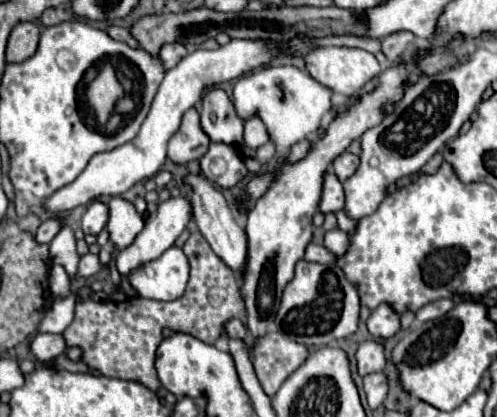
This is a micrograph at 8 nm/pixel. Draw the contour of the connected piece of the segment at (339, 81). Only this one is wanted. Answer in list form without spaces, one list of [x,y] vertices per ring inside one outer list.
[[[328,46],[328,48],[316,48],[312,50],[308,56],[304,56],[306,62],[306,70],[308,74],[320,82],[322,86],[330,88],[332,92],[340,92],[344,96],[356,96],[360,94],[366,84],[370,84],[374,78],[378,78],[382,74],[382,68],[376,60],[374,54],[360,50],[360,48],[336,48],[336,46]]]

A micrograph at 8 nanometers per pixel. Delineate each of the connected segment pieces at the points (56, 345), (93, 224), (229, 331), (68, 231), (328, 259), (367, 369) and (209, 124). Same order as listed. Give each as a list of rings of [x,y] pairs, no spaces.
[[[38,332],[30,342],[30,352],[32,352],[32,356],[38,364],[50,362],[58,354],[62,354],[64,350],[66,350],[66,344],[64,344],[64,338],[60,334],[42,334],[42,332]]]
[[[92,202],[86,210],[86,214],[82,216],[82,230],[84,234],[98,234],[104,226],[106,226],[106,220],[108,220],[108,206],[102,204],[102,202]]]
[[[236,318],[234,320],[228,320],[224,324],[224,336],[244,340],[244,322],[242,320],[236,320]]]
[[[62,226],[60,232],[54,236],[54,240],[50,242],[50,256],[52,262],[66,268],[71,279],[76,276],[80,256],[76,252],[76,238],[70,226]]]
[[[310,244],[306,248],[306,261],[319,262],[321,264],[335,264],[336,256],[324,246]]]
[[[362,342],[354,354],[356,368],[360,376],[368,376],[374,372],[382,372],[386,358],[382,352],[382,346],[378,342]]]
[[[212,88],[202,98],[200,126],[210,142],[242,146],[244,120],[236,114],[234,104],[222,88]]]

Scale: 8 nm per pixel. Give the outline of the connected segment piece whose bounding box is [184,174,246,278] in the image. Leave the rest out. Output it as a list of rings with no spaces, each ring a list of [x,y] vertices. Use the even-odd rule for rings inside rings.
[[[188,174],[184,178],[184,182],[190,186],[192,194],[190,194],[190,206],[192,206],[192,220],[198,224],[202,236],[208,240],[208,244],[212,246],[212,250],[232,268],[232,272],[236,272],[236,276],[240,278],[242,270],[244,270],[244,260],[246,260],[246,232],[236,224],[234,220],[234,212],[228,206],[226,198],[222,196],[222,192],[202,174]]]

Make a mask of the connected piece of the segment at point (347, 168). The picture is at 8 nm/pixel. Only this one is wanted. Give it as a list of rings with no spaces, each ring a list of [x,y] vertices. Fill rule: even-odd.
[[[350,152],[340,154],[332,162],[332,168],[334,168],[334,174],[338,176],[338,180],[344,182],[348,176],[352,176],[356,172],[356,168],[358,168],[358,162],[360,162],[360,158],[356,154],[350,154]]]

